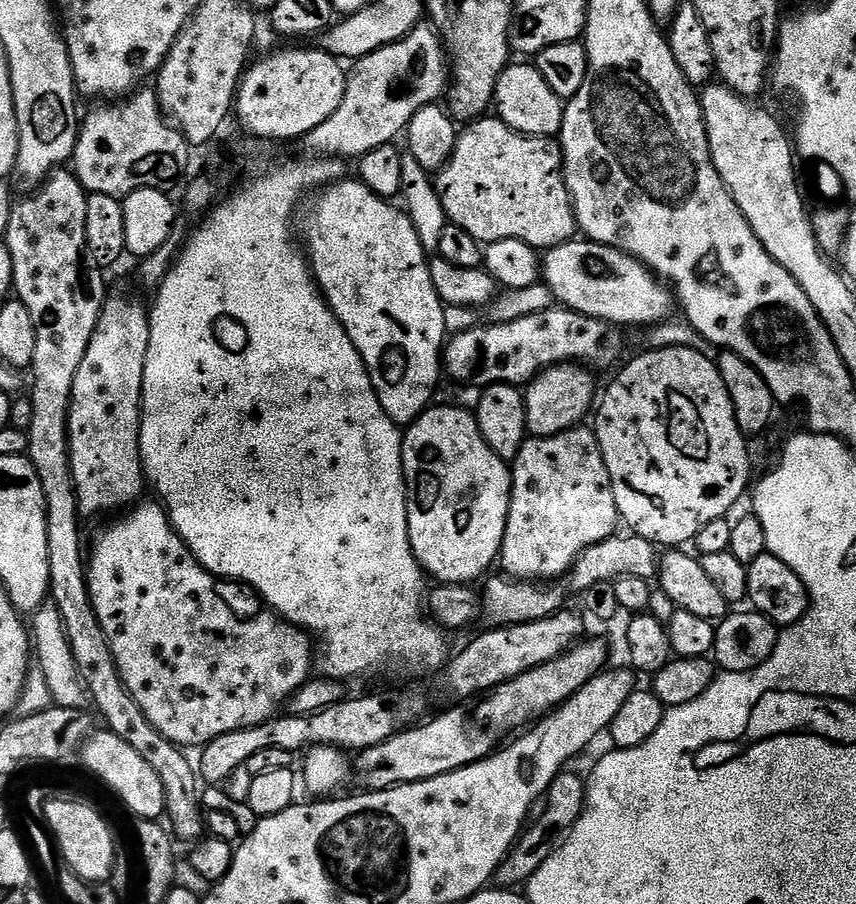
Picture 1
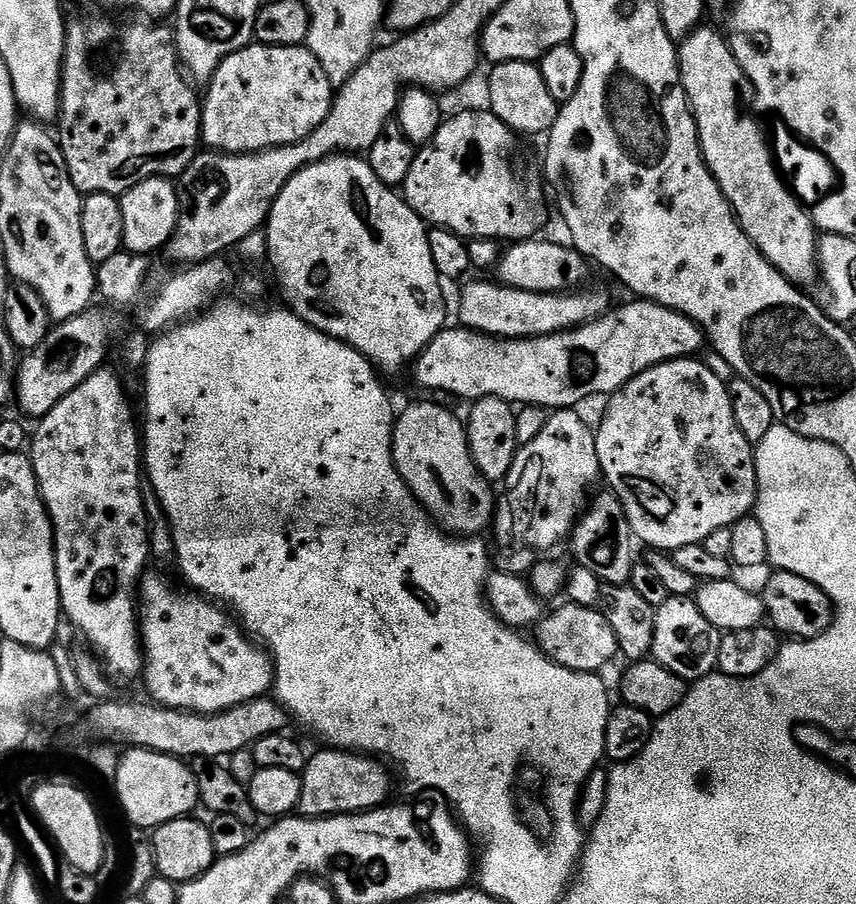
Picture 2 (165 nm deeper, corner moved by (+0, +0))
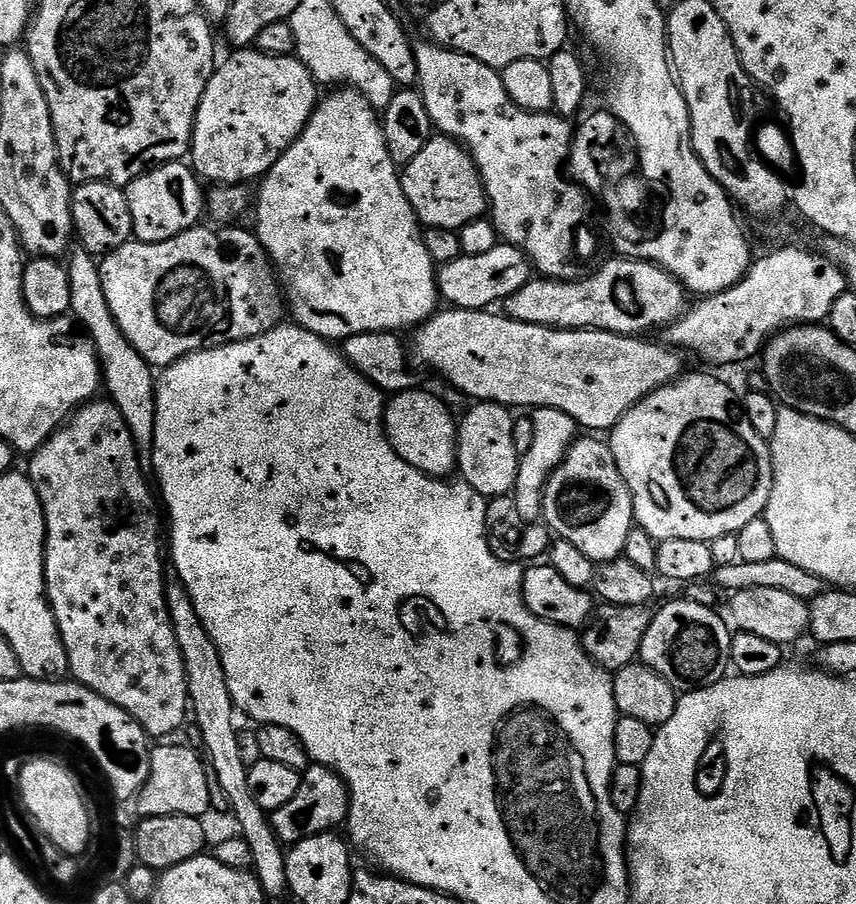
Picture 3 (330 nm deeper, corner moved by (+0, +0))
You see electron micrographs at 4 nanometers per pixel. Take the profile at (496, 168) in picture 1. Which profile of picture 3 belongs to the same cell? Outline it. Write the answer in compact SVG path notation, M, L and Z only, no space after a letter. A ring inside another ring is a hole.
M439 134L433 135L414 162L403 165L404 193L416 212L421 225L430 228L455 228L459 230L470 222L481 219L488 207L484 184L472 156L461 144Z

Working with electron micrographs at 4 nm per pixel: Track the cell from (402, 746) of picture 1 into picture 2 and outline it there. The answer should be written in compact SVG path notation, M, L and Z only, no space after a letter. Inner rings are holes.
M347 750L324 751L328 752L316 752L313 756L311 753L307 757L300 778L302 794L300 795L299 815L319 818L322 816L345 816L351 812L371 812L373 808L381 807L389 799L387 796L392 792L392 776L388 773L389 765L387 763L359 752L349 752Z

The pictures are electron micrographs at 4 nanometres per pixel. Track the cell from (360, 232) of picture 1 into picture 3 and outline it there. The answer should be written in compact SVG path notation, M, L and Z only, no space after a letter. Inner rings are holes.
M336 90L333 96L319 101L312 116L306 122L302 134L281 154L278 162L259 181L260 193L254 196L254 212L256 208L256 228L254 235L264 247L268 259L282 285L290 316L295 323L316 336L329 342L343 342L354 334L370 334L371 332L403 333L403 328L415 330L425 324L438 311L438 289L436 286L437 265L432 263L430 254L426 254L422 225L416 218L416 212L404 193L404 182L398 166L390 158L390 150L386 150L386 138L381 117L370 102L360 92L353 90Z

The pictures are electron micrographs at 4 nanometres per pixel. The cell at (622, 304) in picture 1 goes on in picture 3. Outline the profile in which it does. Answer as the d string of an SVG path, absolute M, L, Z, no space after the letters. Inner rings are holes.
M500 242L494 250L489 250L486 254L462 254L454 262L439 265L436 286L443 303L444 300L446 302L445 305L484 310L509 300L518 290L522 290L522 286L526 286L533 276L532 262L524 252L515 248L513 244Z

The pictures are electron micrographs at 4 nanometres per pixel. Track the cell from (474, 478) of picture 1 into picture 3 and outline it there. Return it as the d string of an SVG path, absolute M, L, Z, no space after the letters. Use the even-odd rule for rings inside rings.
M431 391L395 393L387 401L384 410L384 432L392 449L406 462L410 462L410 466L422 470L427 476L448 478L457 467L457 421Z

